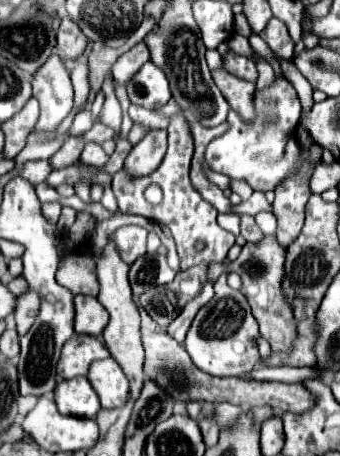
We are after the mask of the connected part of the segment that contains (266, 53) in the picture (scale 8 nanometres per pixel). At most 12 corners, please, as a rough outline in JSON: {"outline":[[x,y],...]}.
{"outline":[[257,34],[248,39],[253,50],[285,77],[267,43]]}

